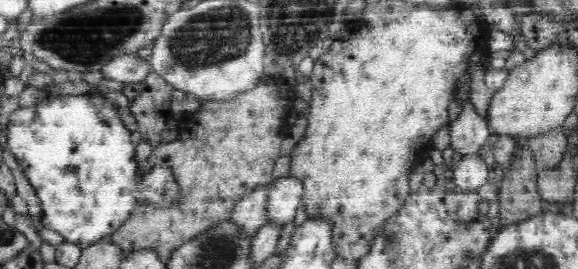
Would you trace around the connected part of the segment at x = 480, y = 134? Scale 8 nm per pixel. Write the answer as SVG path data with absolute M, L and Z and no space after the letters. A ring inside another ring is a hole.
M471 101L463 103L462 112L450 123L450 147L454 149L456 161L463 156L476 154L489 137L484 116L480 116Z

